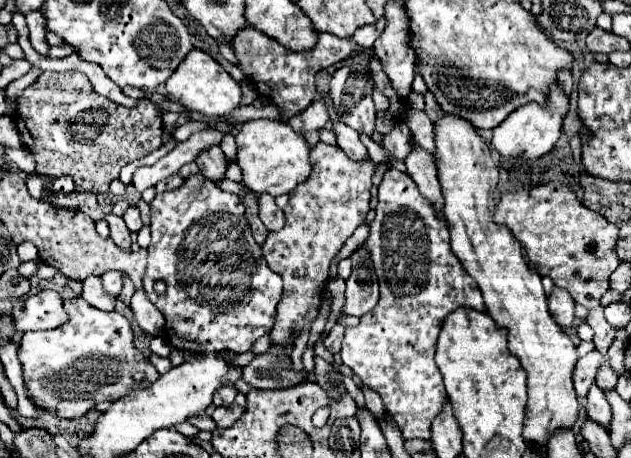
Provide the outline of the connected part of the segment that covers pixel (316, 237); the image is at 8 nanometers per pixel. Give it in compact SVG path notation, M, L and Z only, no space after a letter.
M324 142L312 148L310 162L312 174L308 182L296 186L290 194L288 206L284 208L286 226L280 232L270 232L262 246L268 266L284 280L282 300L270 332L272 342L282 346L290 346L292 326L296 326L298 336L302 326L316 320L328 282L328 266L354 230L364 224L370 210L372 174L376 172L376 164L372 160L352 162L340 148Z

